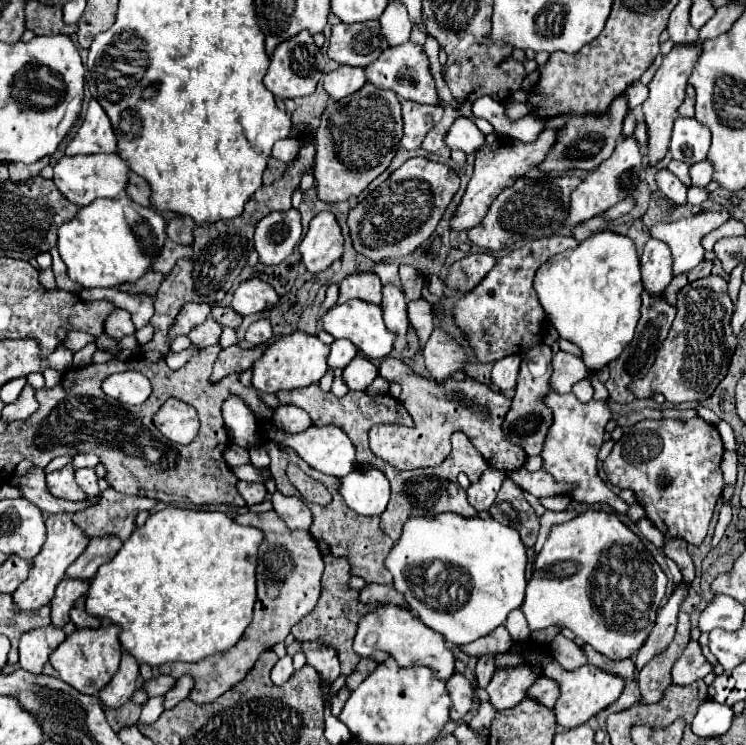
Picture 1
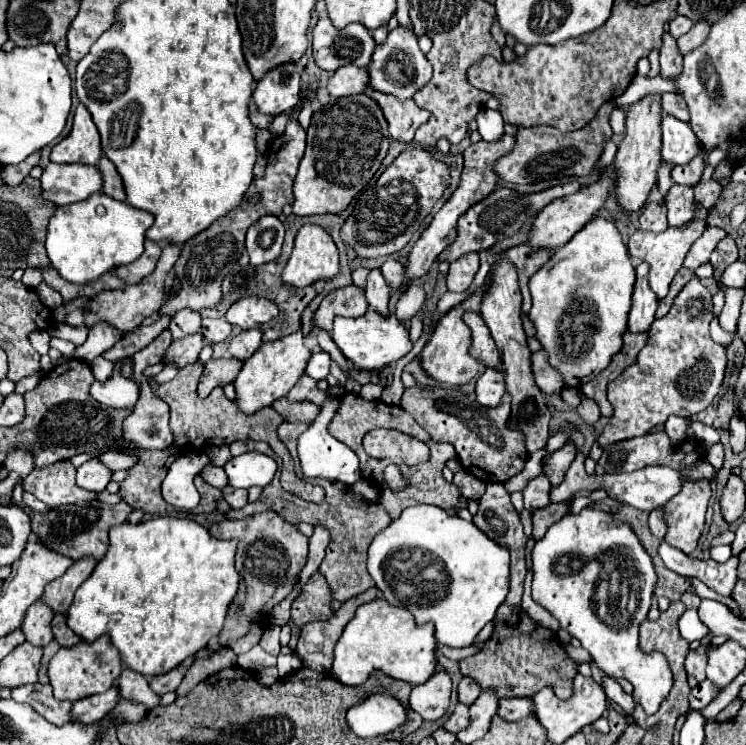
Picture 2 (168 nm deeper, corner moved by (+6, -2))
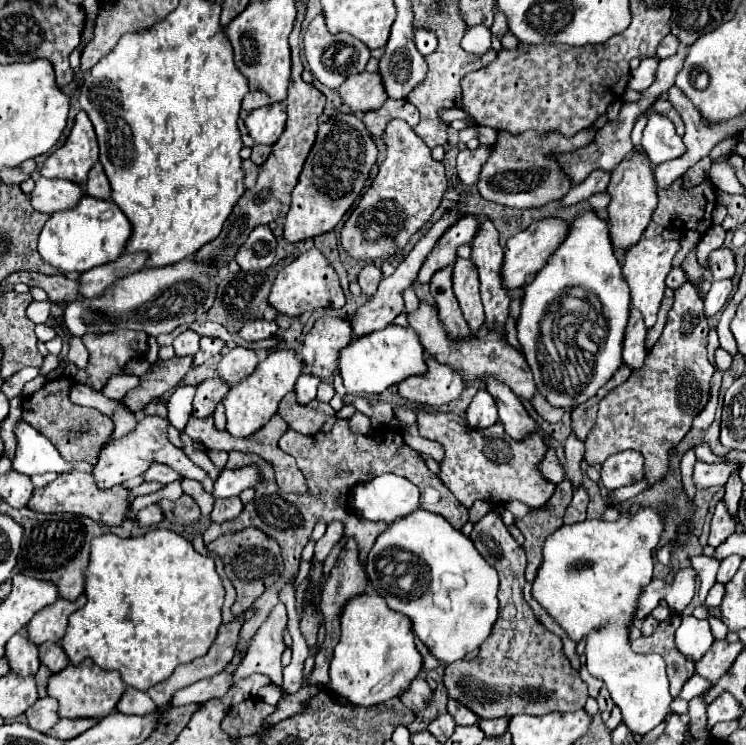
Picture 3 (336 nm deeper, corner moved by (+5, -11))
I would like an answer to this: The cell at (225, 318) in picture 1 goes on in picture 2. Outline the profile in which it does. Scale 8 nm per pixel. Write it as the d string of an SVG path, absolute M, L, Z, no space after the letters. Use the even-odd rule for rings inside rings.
M203 319L203 327L201 327L201 335L205 339L205 343L219 343L223 339L227 339L231 333L231 325L225 319Z

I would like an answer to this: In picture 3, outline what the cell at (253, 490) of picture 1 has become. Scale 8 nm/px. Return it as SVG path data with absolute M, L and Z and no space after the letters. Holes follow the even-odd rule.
M238 496L234 498L216 498L214 502L214 510L212 510L212 520L214 522L228 522L228 520L234 520L240 512L242 512L242 502Z

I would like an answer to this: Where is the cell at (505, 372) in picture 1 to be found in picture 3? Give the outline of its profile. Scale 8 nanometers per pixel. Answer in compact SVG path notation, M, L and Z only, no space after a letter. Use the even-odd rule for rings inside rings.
M484 388L478 390L466 410L466 420L470 428L488 428L498 422L498 410L490 392L486 392Z

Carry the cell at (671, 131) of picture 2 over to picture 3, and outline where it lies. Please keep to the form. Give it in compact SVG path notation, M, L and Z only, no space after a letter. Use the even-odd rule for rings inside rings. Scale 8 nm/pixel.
M652 112L648 116L648 126L642 136L642 148L644 152L648 152L648 158L654 166L680 158L686 152L686 146L676 134L674 124L658 112Z

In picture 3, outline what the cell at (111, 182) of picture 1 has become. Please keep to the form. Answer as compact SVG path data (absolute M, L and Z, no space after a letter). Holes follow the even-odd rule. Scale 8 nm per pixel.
M40 178L30 196L34 210L54 214L66 208L76 208L78 202L86 196L86 192L80 184L74 184L70 180Z

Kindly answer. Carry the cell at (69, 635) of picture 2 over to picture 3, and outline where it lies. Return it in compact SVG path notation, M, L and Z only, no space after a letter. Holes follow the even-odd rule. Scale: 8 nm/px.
M58 642L40 644L40 660L42 660L42 664L46 664L52 672L60 672L60 670L64 670L64 668L70 664L64 648L62 648Z

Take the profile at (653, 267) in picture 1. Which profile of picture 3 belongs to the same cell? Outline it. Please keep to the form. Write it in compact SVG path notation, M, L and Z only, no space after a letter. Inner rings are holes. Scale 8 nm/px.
M638 308L630 310L630 324L626 330L626 340L624 340L624 362L632 368L638 370L644 364L644 358L648 354L646 350L646 334L648 328L644 326L642 312Z

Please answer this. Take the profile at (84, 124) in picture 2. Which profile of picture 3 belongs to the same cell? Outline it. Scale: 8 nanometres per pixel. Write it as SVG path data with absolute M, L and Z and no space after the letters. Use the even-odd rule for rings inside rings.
M84 110L78 112L76 124L62 148L52 152L42 168L46 178L66 178L84 184L88 172L98 162L98 142L90 118Z

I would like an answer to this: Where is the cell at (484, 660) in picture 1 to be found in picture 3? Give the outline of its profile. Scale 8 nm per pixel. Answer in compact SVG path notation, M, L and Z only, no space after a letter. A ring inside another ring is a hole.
M448 700L448 712L452 714L452 718L460 726L470 726L470 724L476 724L478 722L478 716L470 708L466 708L464 704L460 704L458 700Z

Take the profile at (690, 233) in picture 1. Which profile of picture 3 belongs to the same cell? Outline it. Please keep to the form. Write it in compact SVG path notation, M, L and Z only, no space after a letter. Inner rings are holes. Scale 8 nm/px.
M662 236L656 238L642 238L638 244L634 244L624 258L624 266L622 266L622 274L630 286L630 294L632 294L632 306L636 306L644 320L646 326L652 328L656 322L656 314L660 310L660 302L664 298L664 290L666 290L666 276L672 270L672 260L676 256L676 252L680 250L680 240L666 240Z

